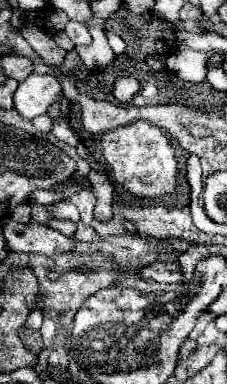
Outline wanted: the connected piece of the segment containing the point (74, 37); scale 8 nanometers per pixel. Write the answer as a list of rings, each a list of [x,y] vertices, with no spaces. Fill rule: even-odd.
[[[69,21],[67,27],[65,27],[65,33],[69,35],[69,39],[73,41],[75,47],[79,45],[89,45],[91,43],[91,35],[87,31],[87,27],[83,23],[77,23],[77,21]]]

